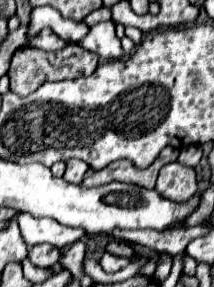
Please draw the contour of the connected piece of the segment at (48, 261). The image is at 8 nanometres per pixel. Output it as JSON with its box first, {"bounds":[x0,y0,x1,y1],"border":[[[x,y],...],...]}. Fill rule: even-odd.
{"bounds":[29,244,61,268],"border":[[[37,244],[29,250],[29,260],[31,264],[35,266],[41,266],[41,268],[49,268],[49,266],[55,266],[61,258],[61,252],[57,248],[53,248],[51,244]]]}

